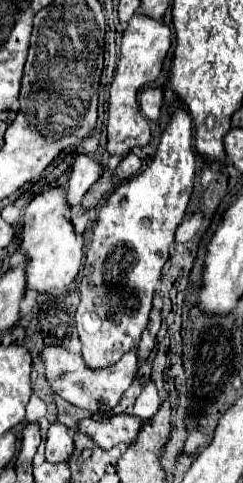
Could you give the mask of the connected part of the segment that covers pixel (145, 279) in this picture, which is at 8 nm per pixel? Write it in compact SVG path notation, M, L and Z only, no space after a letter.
M175 109L153 163L137 177L121 183L99 211L93 241L85 249L83 279L79 283L81 303L75 327L83 343L83 359L91 369L103 369L137 347L147 327L155 287L169 259L175 229L181 223L195 179L193 123L185 109Z

